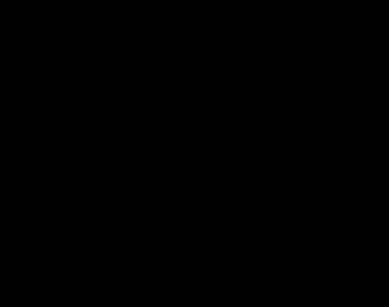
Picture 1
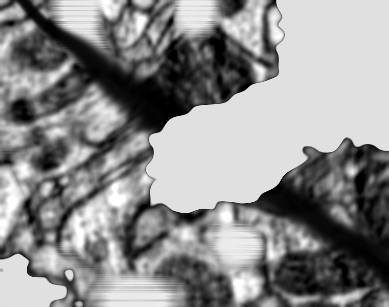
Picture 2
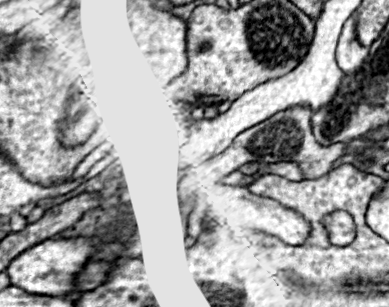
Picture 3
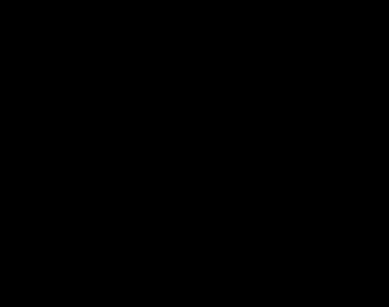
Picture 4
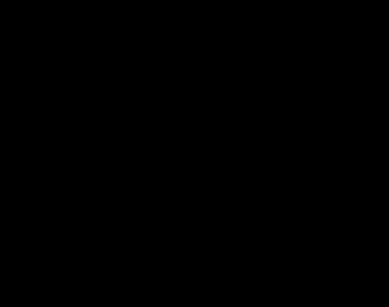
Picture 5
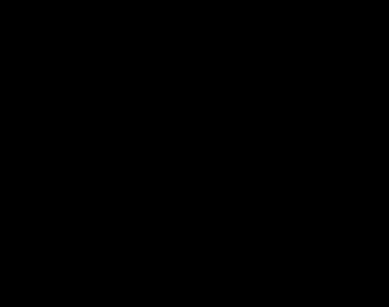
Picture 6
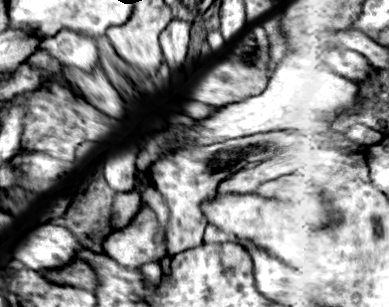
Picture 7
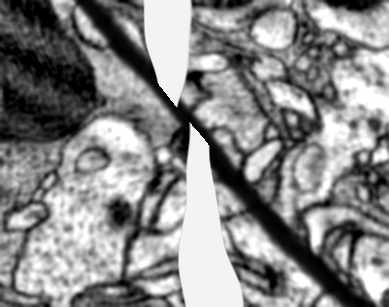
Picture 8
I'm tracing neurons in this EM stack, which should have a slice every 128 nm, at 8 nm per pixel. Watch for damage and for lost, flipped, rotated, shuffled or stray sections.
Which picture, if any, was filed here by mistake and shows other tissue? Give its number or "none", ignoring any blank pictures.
none

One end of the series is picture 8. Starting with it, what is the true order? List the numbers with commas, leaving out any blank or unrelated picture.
8, 7, 3, 2

